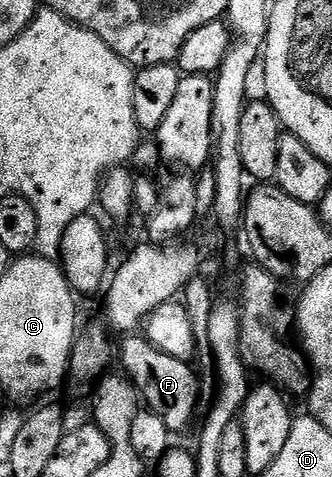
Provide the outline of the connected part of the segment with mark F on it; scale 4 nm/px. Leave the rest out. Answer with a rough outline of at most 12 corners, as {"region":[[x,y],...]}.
{"region":[[140,333],[118,359],[143,406],[184,431],[196,411],[196,375]]}

